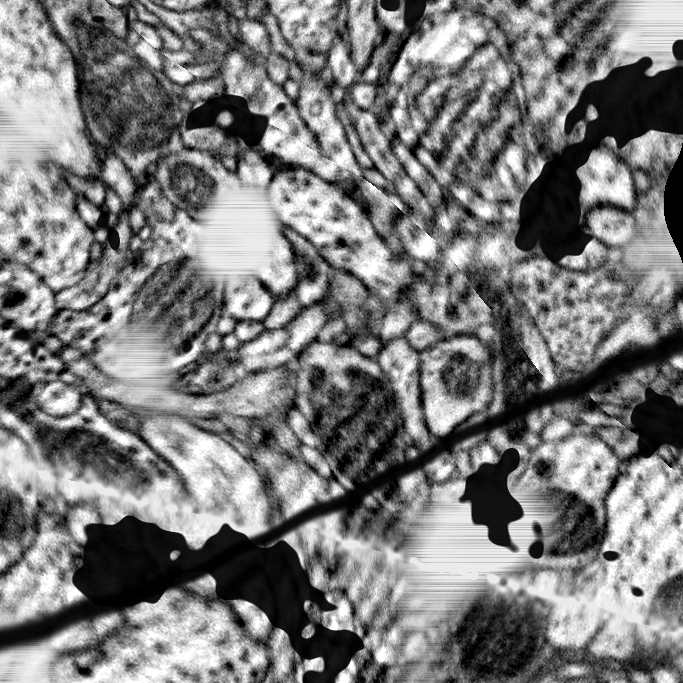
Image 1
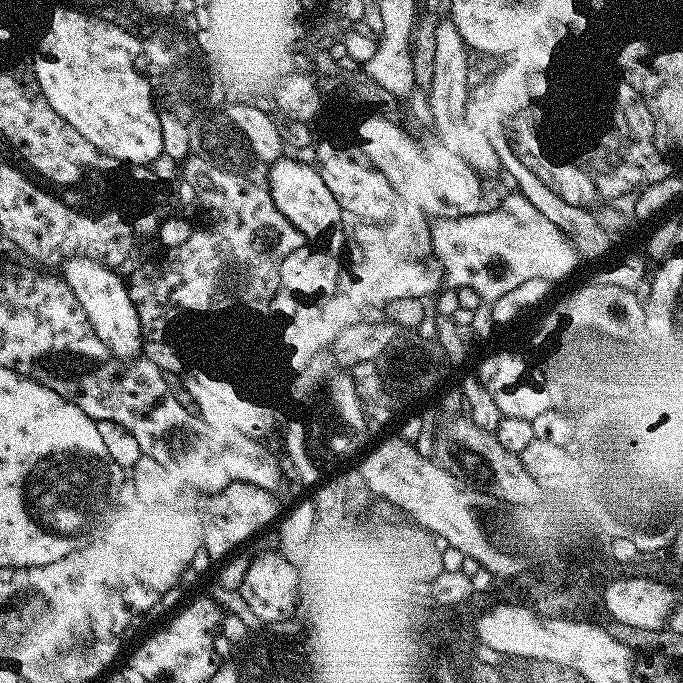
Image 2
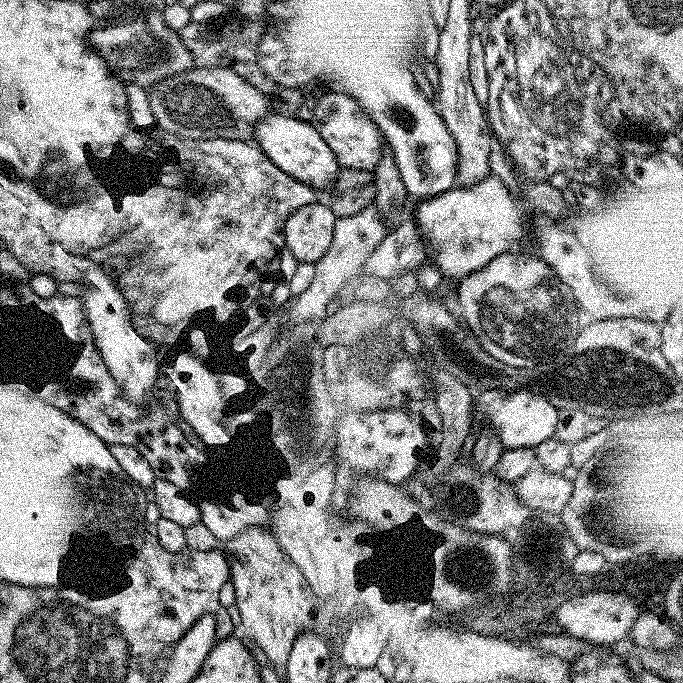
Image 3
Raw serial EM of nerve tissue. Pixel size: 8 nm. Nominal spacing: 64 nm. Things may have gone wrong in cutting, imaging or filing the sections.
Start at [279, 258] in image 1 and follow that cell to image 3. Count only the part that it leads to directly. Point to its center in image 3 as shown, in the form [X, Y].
[296, 148]

